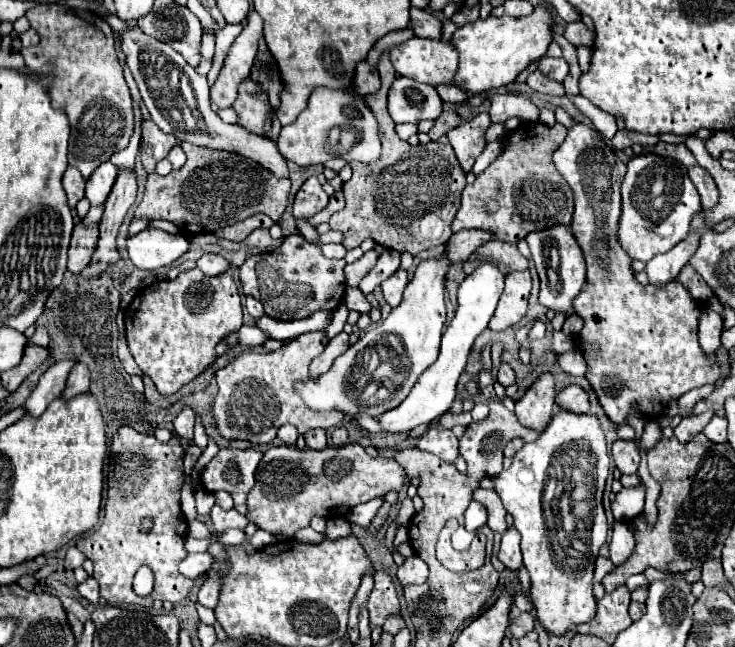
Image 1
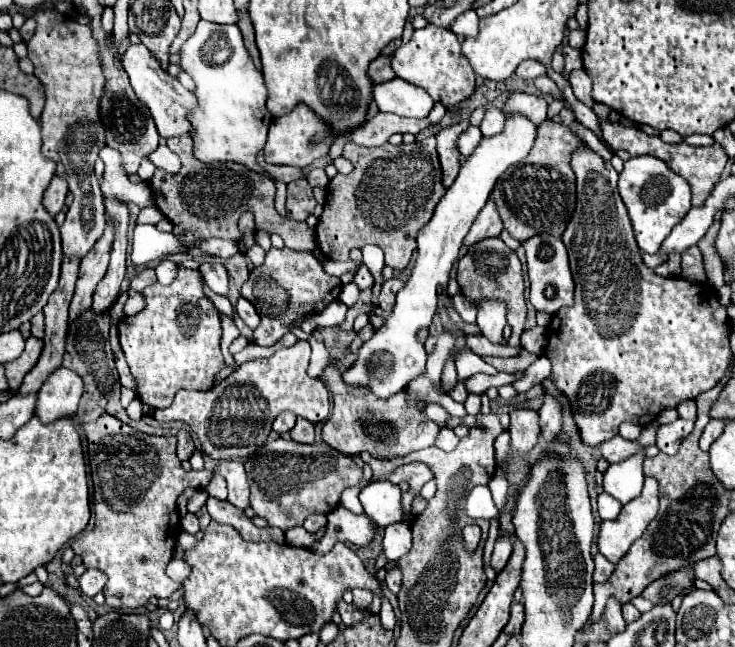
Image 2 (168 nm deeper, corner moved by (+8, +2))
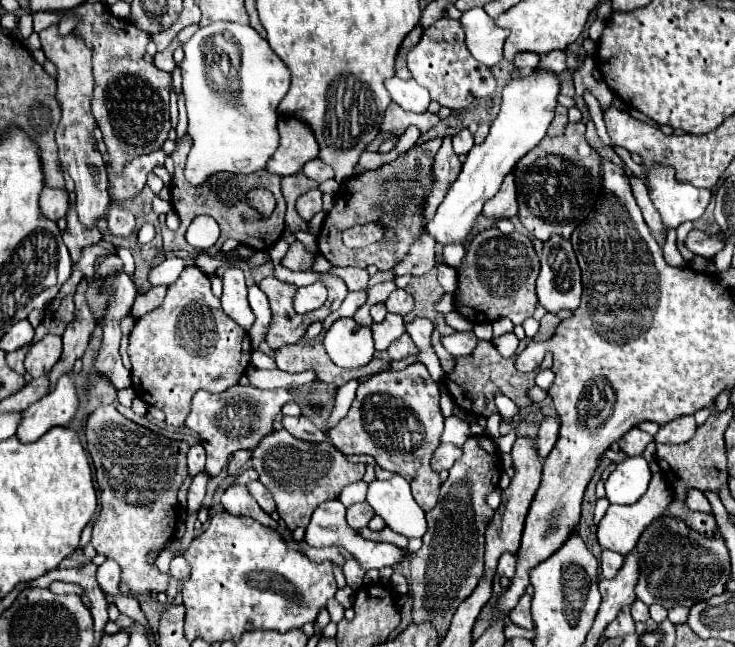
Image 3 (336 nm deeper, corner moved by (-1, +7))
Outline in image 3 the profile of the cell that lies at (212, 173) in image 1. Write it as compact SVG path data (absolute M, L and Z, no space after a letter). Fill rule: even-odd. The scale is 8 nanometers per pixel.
M189 133L183 135L183 139L177 143L175 151L171 153L171 159L175 163L175 177L173 177L173 183L171 183L171 203L173 203L173 209L177 211L179 219L181 219L181 225L177 231L169 231L169 233L163 233L163 251L179 251L179 249L187 249L195 255L195 251L187 245L185 241L185 231L189 227L189 223L193 221L193 217L199 217L199 215L209 215L213 217L219 227L221 227L221 237L219 241L209 247L205 253L209 255L215 255L219 253L221 245L225 239L233 237L237 239L241 245L247 245L251 249L257 249L257 251L269 251L275 241L281 237L283 233L283 219L285 219L285 199L281 195L281 177L275 175L275 173L269 173L269 171L257 171L257 173L251 173L251 175L231 175L231 173L215 173L213 177L209 177L203 185L191 185L185 175L183 175L183 169L185 169L185 161L187 161L187 155L189 155L189 149L191 149L191 137ZM259 187L265 187L269 189L275 199L277 199L277 207L273 211L271 217L261 217L253 207L249 207L247 203L247 191L251 189L259 189Z

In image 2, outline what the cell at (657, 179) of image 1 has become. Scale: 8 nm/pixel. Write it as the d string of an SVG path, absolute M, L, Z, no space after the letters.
M654 156L630 158L624 164L624 170L620 172L618 190L628 208L638 246L642 252L648 252L648 254L656 254L660 250L660 244L664 242L664 238L690 210L688 182Z

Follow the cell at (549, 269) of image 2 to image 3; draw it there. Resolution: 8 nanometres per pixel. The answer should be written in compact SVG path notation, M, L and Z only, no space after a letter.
M553 235L543 243L543 253L541 253L541 271L537 277L537 297L539 303L549 311L557 313L561 309L577 309L579 299L581 299L581 271L575 259L575 251L571 247L569 239L561 239L559 235Z

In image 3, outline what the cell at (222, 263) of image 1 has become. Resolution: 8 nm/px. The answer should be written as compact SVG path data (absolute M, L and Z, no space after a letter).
M237 265L227 267L221 279L223 279L223 295L221 295L223 311L231 319L235 319L245 331L249 331L249 327L253 325L253 311L247 303L247 285L243 271Z

